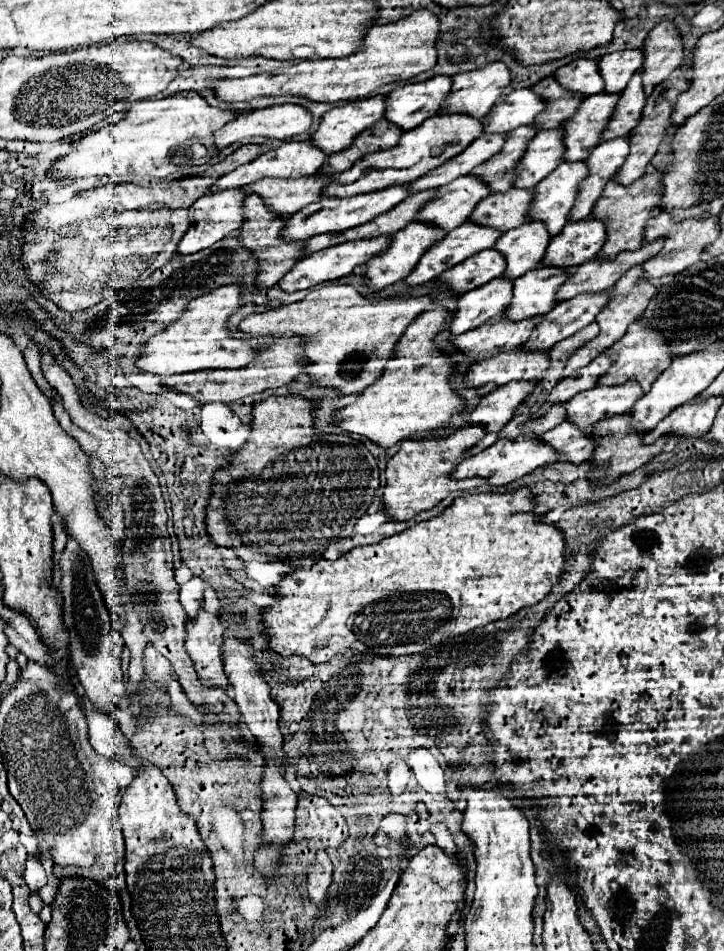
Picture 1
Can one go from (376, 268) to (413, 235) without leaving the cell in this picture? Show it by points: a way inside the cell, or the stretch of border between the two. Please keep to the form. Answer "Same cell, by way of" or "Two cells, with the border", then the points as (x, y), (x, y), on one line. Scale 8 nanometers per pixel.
Same cell, by way of (399, 255)

